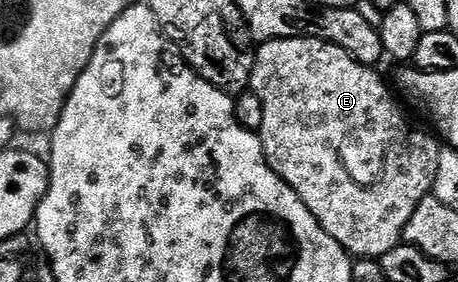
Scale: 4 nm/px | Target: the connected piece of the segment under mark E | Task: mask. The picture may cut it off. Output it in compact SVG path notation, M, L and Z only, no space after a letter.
M318 36L275 38L271 42L262 43L256 49L255 63L249 83L250 93L255 94L257 100L261 100L261 128L257 133L263 145L267 163L271 165L273 172L277 172L281 176L281 180L285 180L285 184L289 184L293 188L293 192L297 192L297 196L301 196L305 208L309 208L309 212L313 212L313 216L319 221L321 228L325 228L325 232L329 232L329 236L333 236L333 240L337 240L337 244L341 244L343 249L356 259L373 258L378 260L385 252L400 245L405 224L409 224L409 216L413 216L413 208L417 208L417 204L421 204L421 200L434 191L437 168L441 164L441 158L439 158L440 139L431 132L421 135L420 138L411 138L411 130L407 127L407 118L403 115L402 108L395 103L394 96L391 95L392 87L390 85L387 87L379 79L379 72L378 69L363 66L352 54Z

